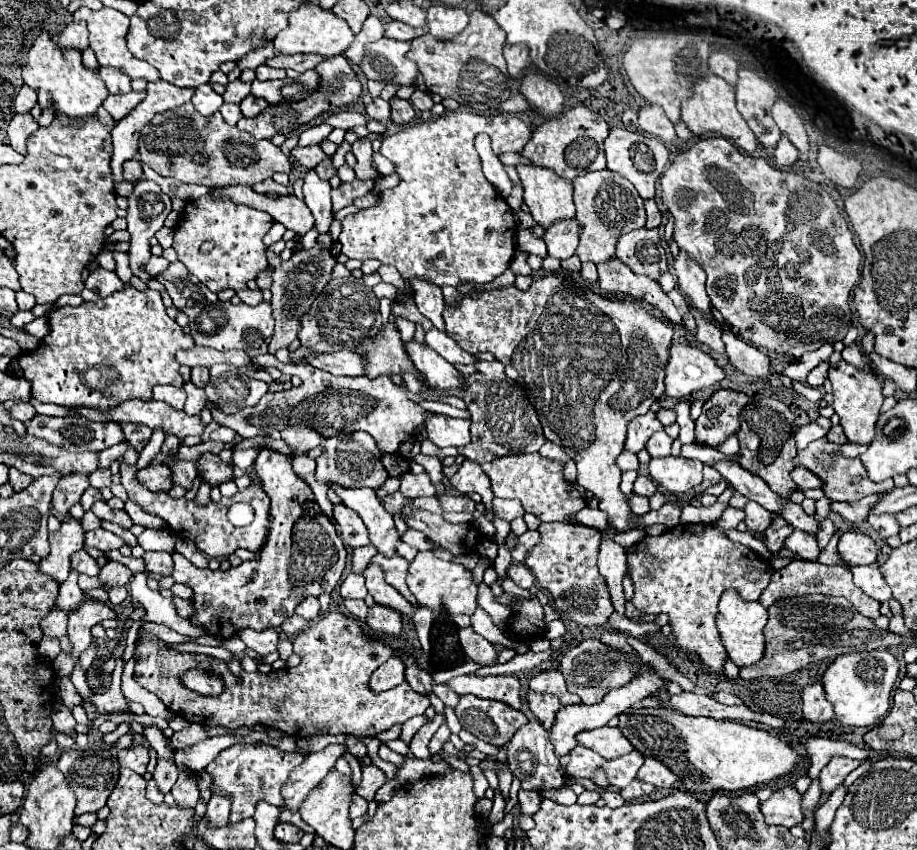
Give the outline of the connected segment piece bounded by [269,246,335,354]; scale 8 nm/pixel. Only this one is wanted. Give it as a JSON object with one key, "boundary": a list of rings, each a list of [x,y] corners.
{"boundary":[[[319,246],[311,250],[295,252],[289,262],[283,262],[273,272],[273,284],[271,284],[271,306],[273,306],[273,320],[275,320],[275,332],[269,342],[269,354],[275,354],[279,348],[289,348],[293,340],[297,340],[297,332],[301,328],[303,314],[309,312],[313,300],[323,292],[325,284],[329,282],[331,268],[335,266],[335,258],[329,250],[323,250]]]}

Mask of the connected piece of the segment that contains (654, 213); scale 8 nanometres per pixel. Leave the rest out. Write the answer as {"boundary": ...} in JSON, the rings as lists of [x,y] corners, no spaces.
{"boundary":[[[645,200],[645,210],[647,210],[647,228],[659,228],[661,224],[661,214],[655,204],[655,200]]]}

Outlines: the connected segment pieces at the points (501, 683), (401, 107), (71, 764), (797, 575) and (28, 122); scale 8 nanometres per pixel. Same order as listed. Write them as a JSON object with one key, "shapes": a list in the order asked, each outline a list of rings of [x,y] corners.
{"shapes":[[[[475,674],[455,676],[447,682],[447,686],[459,696],[475,694],[479,698],[501,700],[519,710],[521,684],[519,684],[519,678],[515,676],[475,676]]],[[[393,98],[389,104],[391,104],[391,120],[395,124],[403,126],[403,124],[411,124],[411,122],[417,120],[417,114],[415,114],[415,110],[413,110],[413,106],[411,106],[409,100]]],[[[87,748],[87,750],[67,750],[59,756],[59,770],[65,774],[65,782],[77,796],[75,814],[97,812],[107,804],[111,790],[119,778],[119,762],[107,748]]],[[[799,560],[799,562],[789,562],[785,568],[779,570],[779,574],[775,574],[775,578],[771,580],[771,586],[767,586],[767,590],[761,594],[759,602],[769,608],[775,602],[789,598],[789,596],[805,596],[805,594],[825,594],[825,596],[843,596],[847,600],[851,600],[851,604],[859,610],[859,614],[877,620],[881,616],[879,612],[879,602],[869,598],[867,594],[863,594],[855,582],[853,582],[853,574],[851,570],[843,568],[843,566],[825,566],[819,562],[809,562],[809,560]]],[[[23,114],[23,116],[15,116],[7,128],[7,136],[9,136],[9,146],[13,146],[13,150],[17,150],[19,154],[27,152],[27,138],[39,128],[39,124],[33,120],[31,114]]]]}

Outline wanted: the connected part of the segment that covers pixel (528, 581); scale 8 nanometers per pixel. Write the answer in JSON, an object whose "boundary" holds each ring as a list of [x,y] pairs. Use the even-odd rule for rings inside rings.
{"boundary":[[[511,564],[509,570],[507,570],[507,574],[509,574],[509,578],[515,580],[521,588],[531,588],[531,586],[535,584],[535,578],[533,578],[533,574],[529,572],[529,568],[527,568],[525,564]]]}

